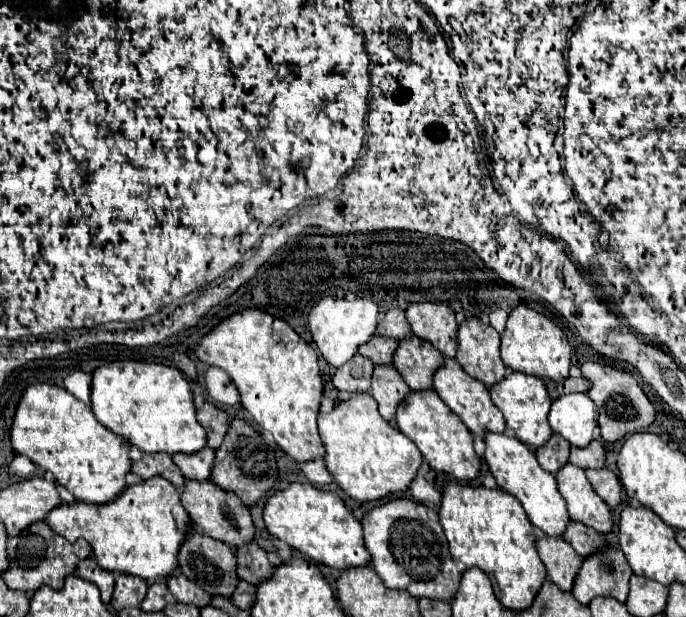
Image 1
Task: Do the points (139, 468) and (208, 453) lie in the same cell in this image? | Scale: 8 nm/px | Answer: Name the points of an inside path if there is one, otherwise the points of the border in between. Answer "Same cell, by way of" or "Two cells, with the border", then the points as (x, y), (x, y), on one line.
Two cells, with the border (172, 455), (172, 460), (174, 461), (174, 464), (176, 464), (176, 466), (180, 468), (182, 474), (184, 474), (187, 481)

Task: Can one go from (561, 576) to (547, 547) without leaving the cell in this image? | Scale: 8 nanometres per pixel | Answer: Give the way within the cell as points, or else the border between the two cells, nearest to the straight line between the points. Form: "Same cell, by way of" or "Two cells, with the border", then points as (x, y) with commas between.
Same cell, by way of (557, 572)

